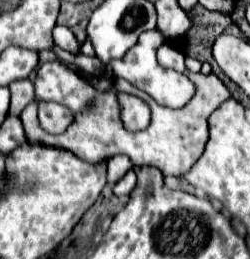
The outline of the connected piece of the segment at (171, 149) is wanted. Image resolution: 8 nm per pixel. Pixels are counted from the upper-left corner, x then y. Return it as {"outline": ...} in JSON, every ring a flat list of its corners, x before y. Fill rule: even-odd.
{"outline":[[169,45,159,47,157,60,163,67,171,67,171,69,187,75,195,83,195,95,185,105,185,109,165,109,159,103,155,103,155,99,151,99,145,91,139,91,135,85,131,85,129,81,115,79,119,91,137,95,151,107,151,125,145,131,137,131,137,133,131,133,123,127,123,121,119,117,119,101,113,91,99,93,79,73,73,73,59,61,49,61,45,65,41,65,37,71,37,79,35,79,35,97,37,99,33,103,29,103,19,115,29,141,67,149,87,163,99,163,101,159,109,159,117,153,123,153,131,159,133,167,151,165,151,167,161,169,163,175,185,175,193,167,193,163,201,157,203,145,207,143,207,129,209,129,207,117,215,111,215,107,219,107,225,99,229,99,231,93,215,73,211,73,211,75,191,73,185,67,185,55],[41,99,55,101,73,111,73,123,61,135,51,135,47,131,41,131,41,125,37,119,37,101,41,101]]}

